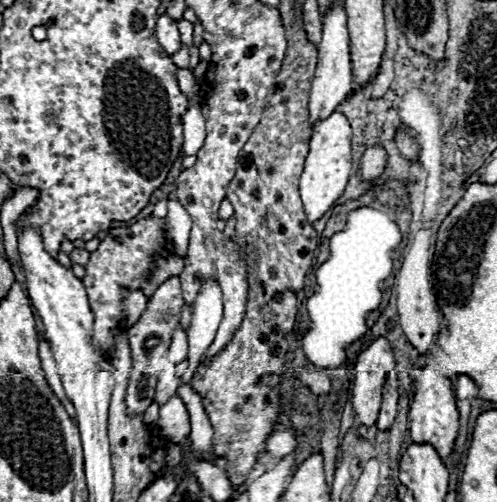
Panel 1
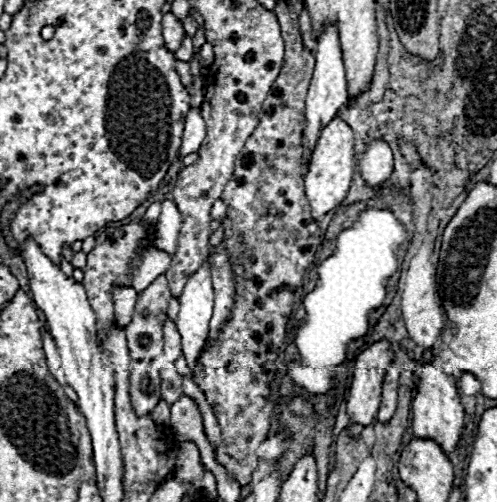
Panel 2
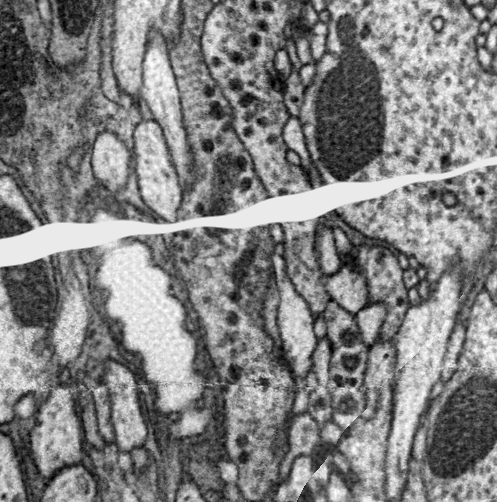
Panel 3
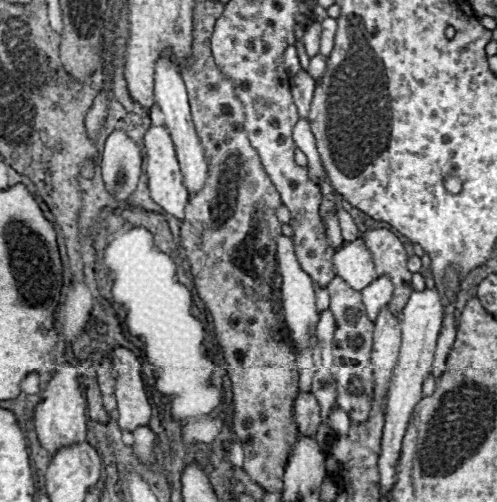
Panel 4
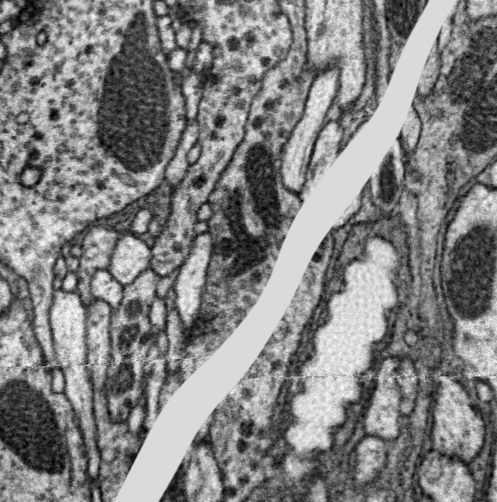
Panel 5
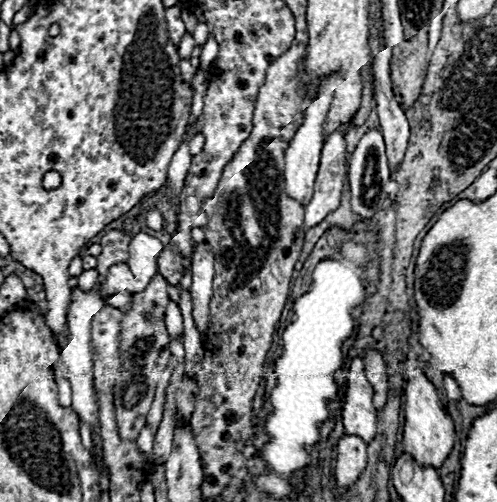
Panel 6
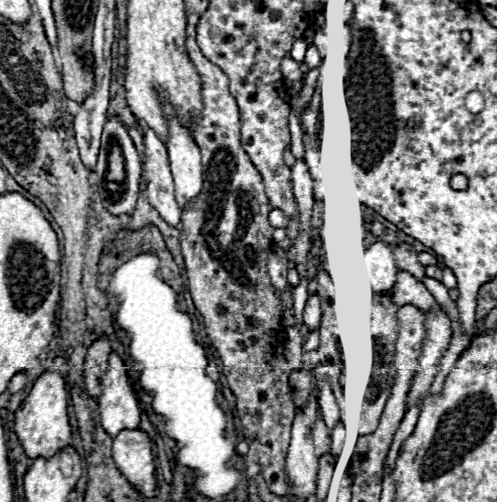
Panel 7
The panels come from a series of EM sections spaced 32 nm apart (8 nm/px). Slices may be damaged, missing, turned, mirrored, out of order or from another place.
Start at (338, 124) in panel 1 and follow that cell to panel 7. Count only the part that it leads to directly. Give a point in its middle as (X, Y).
(161, 180)

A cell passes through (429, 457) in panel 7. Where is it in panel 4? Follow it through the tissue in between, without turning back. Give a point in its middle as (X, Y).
(455, 478)

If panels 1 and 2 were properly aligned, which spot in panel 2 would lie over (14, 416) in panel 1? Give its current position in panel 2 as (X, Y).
(18, 403)

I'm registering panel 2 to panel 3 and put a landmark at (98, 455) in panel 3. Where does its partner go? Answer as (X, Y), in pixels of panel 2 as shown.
(395, 431)

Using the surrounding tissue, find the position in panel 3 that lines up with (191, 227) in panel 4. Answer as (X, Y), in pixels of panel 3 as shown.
(185, 239)

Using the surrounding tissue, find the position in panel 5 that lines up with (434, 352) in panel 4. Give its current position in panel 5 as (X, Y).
(53, 350)

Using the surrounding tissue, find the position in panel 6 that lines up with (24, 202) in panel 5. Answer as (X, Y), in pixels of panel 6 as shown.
(44, 206)

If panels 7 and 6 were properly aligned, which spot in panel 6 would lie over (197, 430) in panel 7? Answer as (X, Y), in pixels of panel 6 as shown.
(293, 433)

